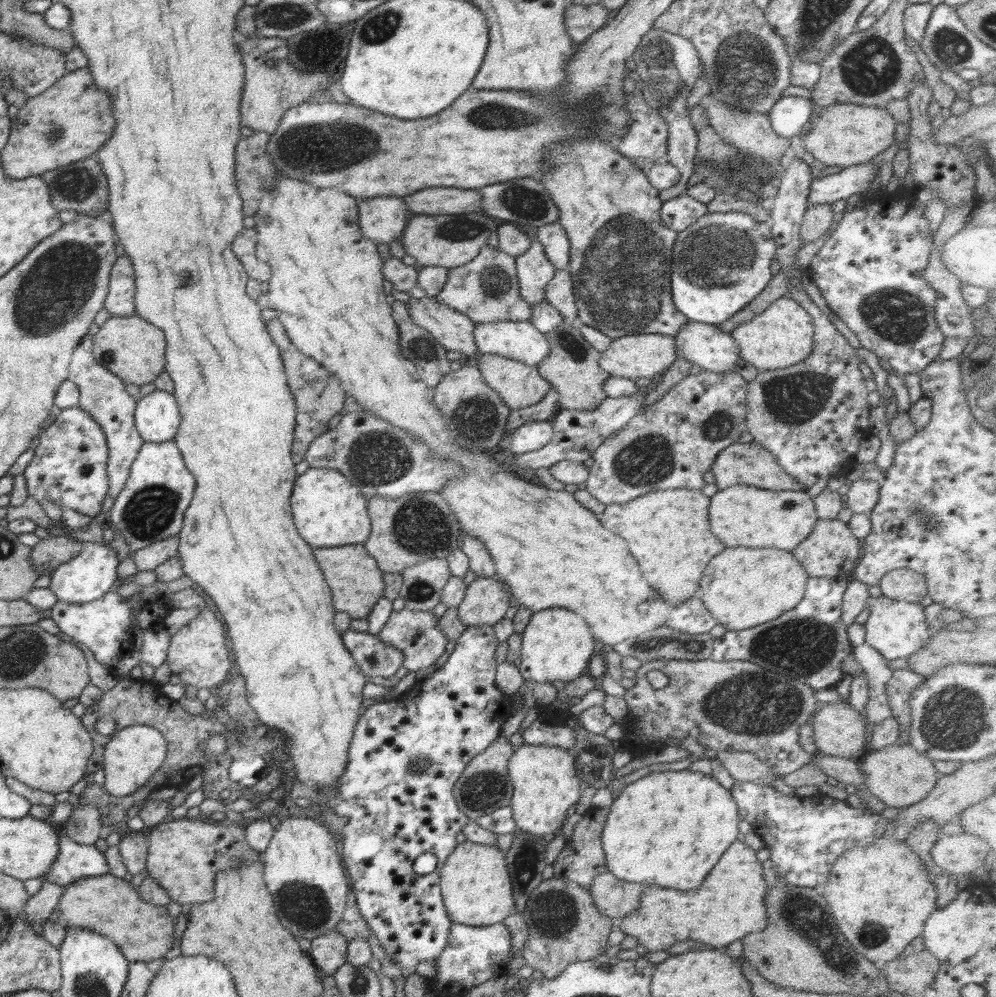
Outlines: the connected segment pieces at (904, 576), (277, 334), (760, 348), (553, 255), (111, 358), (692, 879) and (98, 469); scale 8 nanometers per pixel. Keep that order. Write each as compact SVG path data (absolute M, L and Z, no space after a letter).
M898 568L887 572L879 585L882 594L894 600L919 603L928 594L924 575L910 568Z
M276 317L267 322L267 331L270 333L274 344L279 348L287 384L295 400L296 429L291 447L291 457L294 464L298 464L304 460L304 455L313 441L329 430L328 422L330 422L330 419L347 407L348 402L338 378L328 370L324 370L322 365L317 363L317 360L306 356L300 350L296 350L294 344L288 340L282 324L279 320L276 320Z
M789 296L772 301L760 314L738 325L731 332L740 349L740 358L759 371L788 368L807 358L812 350L814 325L812 317Z
M559 221L538 227L535 238L542 244L548 260L557 269L567 268L570 260L569 252L571 246L569 245L566 231Z
M112 316L99 326L93 336L92 352L94 360L112 375L125 383L141 387L154 382L164 372L166 343L164 331L142 317Z
M688 769L653 772L627 784L608 808L601 843L606 870L619 880L642 886L664 886L676 890L692 890L704 882L726 848L738 836L739 810L731 792L716 780Z
M79 407L62 409L36 443L34 452L23 475L28 494L38 504L47 500L61 510L67 508L89 517L102 517L102 504L109 491L108 444L102 427L86 411Z

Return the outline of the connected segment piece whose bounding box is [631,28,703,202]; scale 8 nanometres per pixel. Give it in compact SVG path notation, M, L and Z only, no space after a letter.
M652 28L644 37L638 48L632 53L636 63L634 75L644 84L645 99L655 108L668 125L666 162L674 165L681 178L675 187L659 190L659 199L666 202L684 192L686 183L694 175L693 160L696 147L699 146L699 136L686 113L686 98L694 90L695 82L703 72L703 64L694 44L690 40L662 29Z

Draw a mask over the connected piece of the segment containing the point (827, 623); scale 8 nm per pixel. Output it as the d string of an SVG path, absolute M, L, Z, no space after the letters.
M808 577L802 600L788 612L774 620L739 631L726 631L720 638L714 638L711 659L715 661L747 660L766 670L788 675L788 678L802 681L818 691L821 688L836 688L842 678L842 662L853 651L848 641L846 626L841 620L843 594L849 578Z

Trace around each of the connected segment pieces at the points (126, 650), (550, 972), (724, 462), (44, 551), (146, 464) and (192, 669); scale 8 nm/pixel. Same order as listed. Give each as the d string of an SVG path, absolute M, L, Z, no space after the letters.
M108 591L101 599L84 604L72 604L68 601L56 601L47 615L56 622L60 631L71 636L78 643L84 644L94 654L100 664L116 669L118 662L133 651L133 623L131 607L126 598L118 593Z
M553 877L534 890L523 911L528 927L528 940L522 949L525 964L540 970L546 978L556 978L568 965L576 961L592 960L604 955L608 934L615 921L602 916L594 904L591 894L576 882Z
M754 442L749 444L735 443L728 446L728 448L724 448L724 451L720 452L715 458L710 471L714 474L718 491L735 484L747 484L748 486L771 491L803 490L803 486L776 462L772 453Z
M69 534L40 539L32 547L31 563L38 574L48 574L50 572L49 575L52 576L53 571L59 564L78 556L81 548L82 543Z
M173 440L154 444L145 442L133 460L126 484L114 500L108 517L111 526L120 530L131 552L146 548L165 538L176 537L195 491L194 475L186 468L182 453Z
M212 605L199 607L197 617L183 625L180 630L171 636L167 659L165 663L173 674L180 676L182 683L191 684L196 688L208 688L215 691L228 676L232 664L228 658L228 646L224 635L224 624Z

